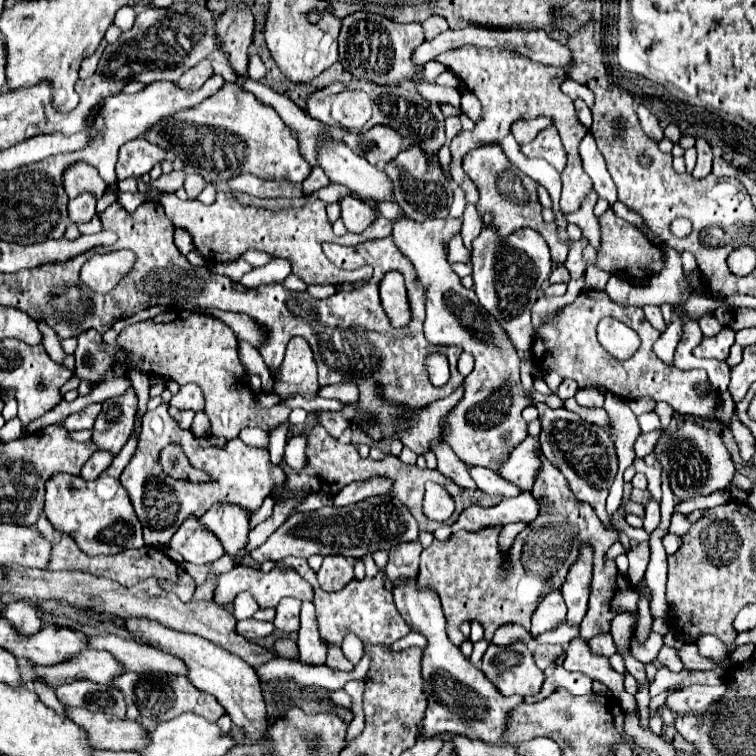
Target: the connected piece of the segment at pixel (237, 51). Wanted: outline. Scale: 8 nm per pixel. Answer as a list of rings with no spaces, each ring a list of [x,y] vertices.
[[[248,6],[226,10],[216,24],[216,40],[220,40],[220,50],[238,76],[242,76],[248,68],[248,46],[252,44],[252,32],[254,16]]]

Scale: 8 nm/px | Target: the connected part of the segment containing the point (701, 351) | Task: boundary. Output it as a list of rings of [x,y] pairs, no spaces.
[[[724,328],[718,336],[714,338],[704,338],[696,348],[694,356],[698,358],[716,358],[716,360],[726,360],[730,354],[730,346],[734,344],[734,330]]]

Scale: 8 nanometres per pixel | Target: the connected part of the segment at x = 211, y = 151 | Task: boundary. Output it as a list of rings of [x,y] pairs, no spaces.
[[[226,82],[224,88],[198,106],[160,120],[160,124],[148,128],[144,136],[148,142],[164,148],[166,152],[176,152],[184,164],[196,168],[208,180],[226,182],[248,172],[260,178],[304,182],[312,170],[298,152],[298,140],[290,134],[290,128],[280,120],[276,110],[262,104],[254,94],[234,82]]]

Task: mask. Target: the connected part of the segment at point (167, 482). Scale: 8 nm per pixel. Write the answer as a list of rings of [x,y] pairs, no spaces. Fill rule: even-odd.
[[[168,404],[158,406],[156,410],[148,410],[142,418],[142,436],[136,448],[132,462],[122,472],[122,486],[126,488],[130,502],[136,510],[138,520],[142,522],[144,542],[148,546],[168,544],[174,532],[188,516],[204,516],[212,504],[236,504],[248,512],[248,518],[260,508],[262,500],[270,494],[272,484],[280,484],[284,474],[280,466],[274,466],[268,456],[268,448],[246,446],[242,440],[234,438],[230,442],[220,440],[216,436],[196,438],[190,430],[182,430],[168,414]],[[178,442],[188,456],[194,468],[210,472],[216,480],[210,484],[190,484],[182,480],[174,480],[162,472],[158,464],[158,452]]]

